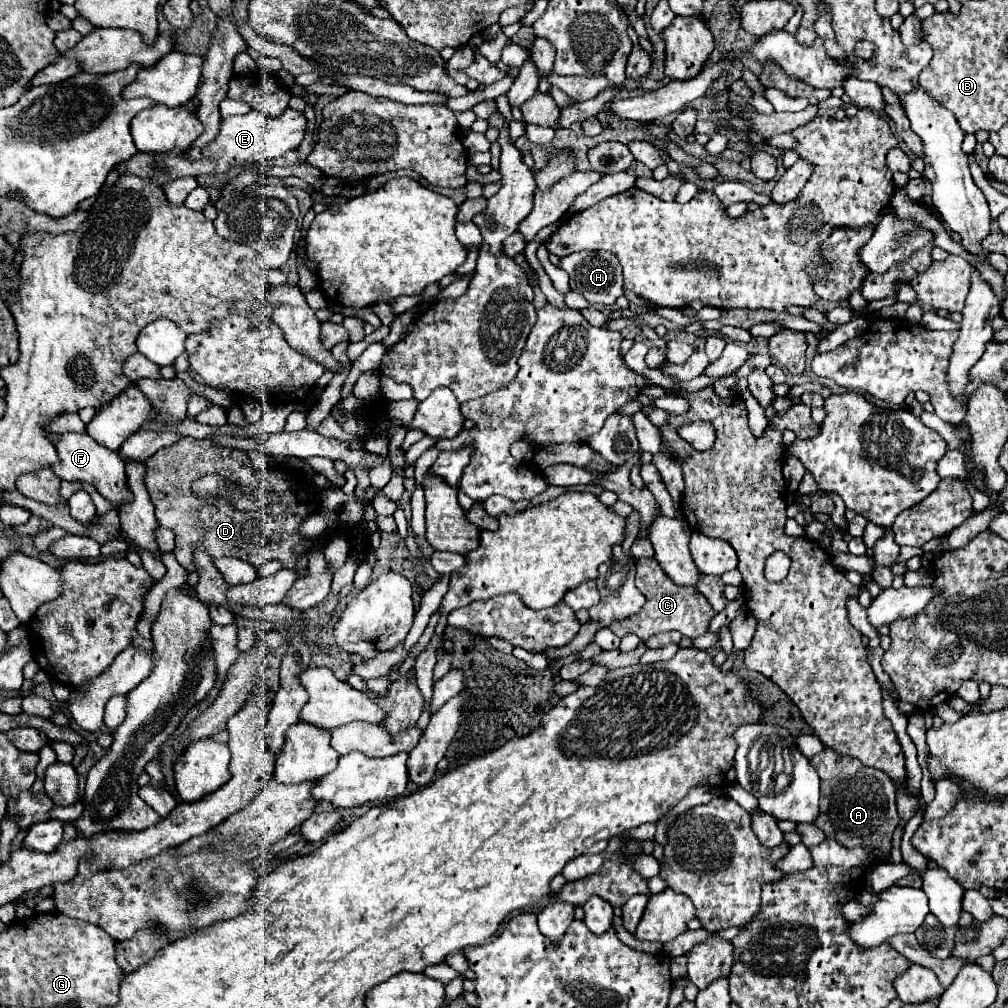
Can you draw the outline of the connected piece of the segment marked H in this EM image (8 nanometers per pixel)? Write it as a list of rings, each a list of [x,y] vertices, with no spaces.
[[[597,251],[597,253],[573,253],[561,259],[561,269],[569,273],[571,279],[571,289],[575,293],[581,293],[589,303],[599,303],[599,305],[613,305],[617,297],[623,295],[623,273],[617,257],[609,251]]]

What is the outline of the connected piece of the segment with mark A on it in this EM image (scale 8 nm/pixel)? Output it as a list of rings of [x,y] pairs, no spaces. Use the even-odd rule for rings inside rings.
[[[823,749],[815,757],[811,757],[813,767],[821,779],[821,801],[819,801],[819,817],[815,825],[825,833],[825,837],[835,839],[843,847],[859,847],[869,845],[879,849],[881,853],[891,849],[893,831],[899,825],[895,785],[887,773],[879,769],[865,767],[855,757],[845,757],[833,749]]]

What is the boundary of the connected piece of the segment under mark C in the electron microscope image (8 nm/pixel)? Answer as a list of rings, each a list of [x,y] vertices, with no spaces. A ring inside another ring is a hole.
[[[637,559],[635,565],[637,565],[635,583],[637,583],[637,589],[645,595],[647,603],[643,605],[643,609],[637,615],[611,625],[611,631],[617,637],[625,637],[625,635],[633,633],[641,641],[645,641],[655,633],[673,631],[673,629],[689,639],[695,639],[695,637],[707,633],[707,625],[715,617],[715,611],[697,589],[681,589],[681,585],[673,585],[669,575],[659,567],[659,563],[655,559]]]

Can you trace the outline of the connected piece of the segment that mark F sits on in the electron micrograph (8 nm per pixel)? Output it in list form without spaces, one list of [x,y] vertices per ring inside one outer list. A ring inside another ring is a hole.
[[[65,433],[65,435],[59,437],[59,441],[55,443],[55,447],[57,447],[59,463],[53,465],[51,469],[53,469],[53,473],[59,479],[63,479],[63,481],[91,483],[115,507],[123,505],[125,501],[131,501],[131,493],[129,493],[129,487],[127,487],[125,461],[119,457],[117,451],[105,449],[93,437],[89,437],[87,433],[83,433],[83,435],[79,435],[79,433]]]

